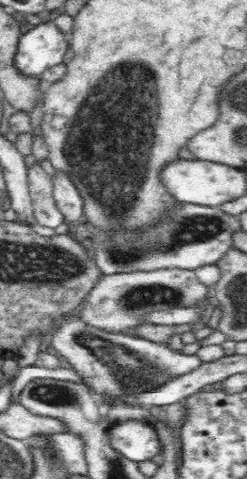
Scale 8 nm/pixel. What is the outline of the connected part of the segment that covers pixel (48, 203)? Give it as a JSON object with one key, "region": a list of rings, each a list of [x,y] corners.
{"region":[[[34,164],[28,168],[28,184],[36,222],[53,229],[65,223],[53,196],[52,176],[41,165]]]}

